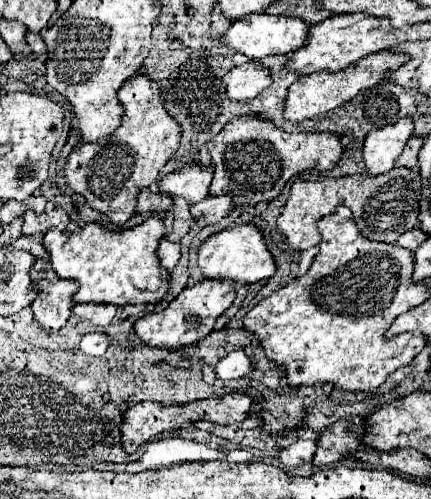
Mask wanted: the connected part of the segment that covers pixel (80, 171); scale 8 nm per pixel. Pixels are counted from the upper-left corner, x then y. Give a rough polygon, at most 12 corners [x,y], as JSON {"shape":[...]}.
{"shape":[[155,80],[119,90],[121,126],[83,142],[69,188],[117,226],[179,148]]}

